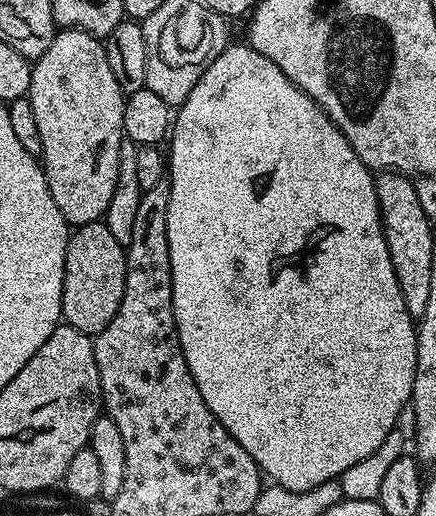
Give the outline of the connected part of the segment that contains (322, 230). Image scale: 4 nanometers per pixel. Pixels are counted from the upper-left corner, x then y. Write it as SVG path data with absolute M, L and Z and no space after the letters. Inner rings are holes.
M230 43L223 51L216 53L205 65L205 73L195 82L195 90L187 94L185 101L179 105L175 112L175 119L171 124L171 135L168 137L167 145L167 179L169 182L169 205L167 206L167 246L169 247L169 257L171 258L171 278L173 279L173 313L177 323L177 333L179 342L183 350L183 358L187 358L187 366L195 378L195 386L199 386L199 394L203 394L203 402L207 402L207 410L219 418L223 430L251 454L251 458L261 469L262 473L272 483L283 486L287 490L296 492L306 492L315 486L323 486L323 482L337 480L344 474L345 470L351 468L355 463L367 458L369 454L374 454L375 450L383 444L387 434L398 427L397 419L401 416L401 411L406 411L407 405L413 399L413 383L415 382L415 366L417 365L417 324L415 317L407 310L407 302L403 302L403 290L399 290L399 278L395 278L395 266L391 266L391 254L387 250L387 238L381 225L381 207L377 197L377 181L374 173L364 164L359 162L359 154L351 150L351 142L333 125L331 118L321 109L315 101L271 58L263 58L254 48L249 47L248 43Z

